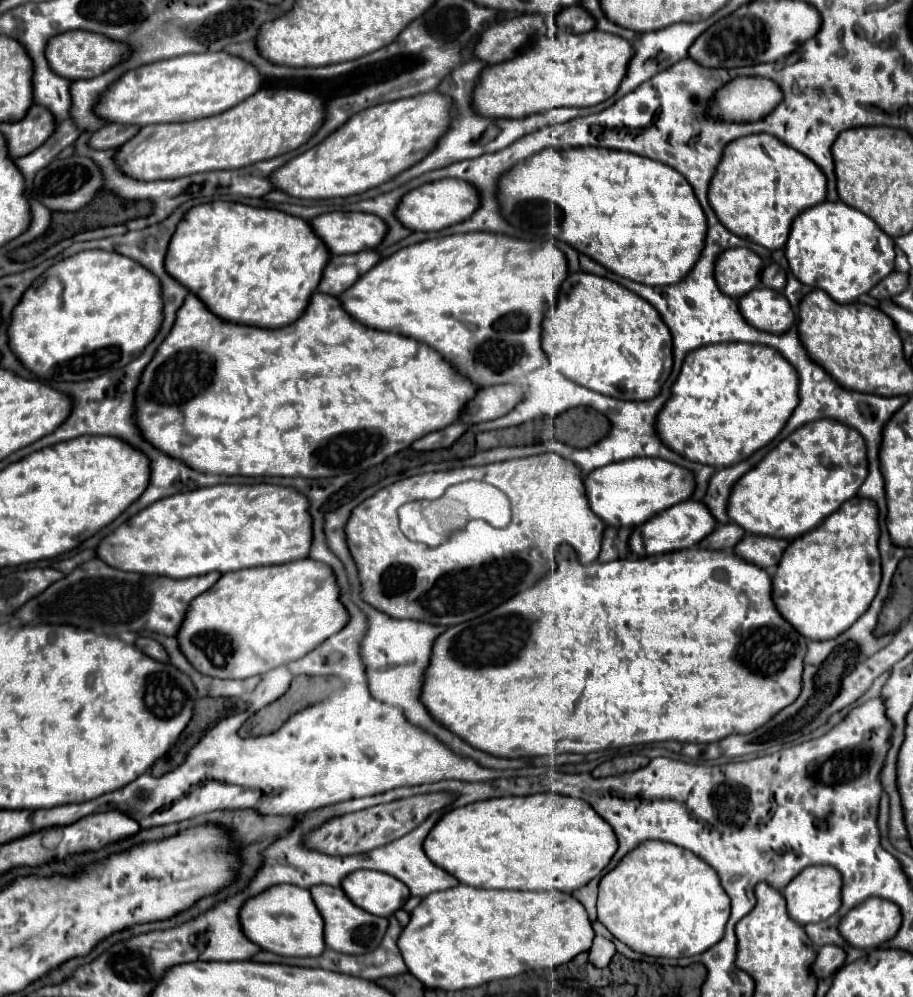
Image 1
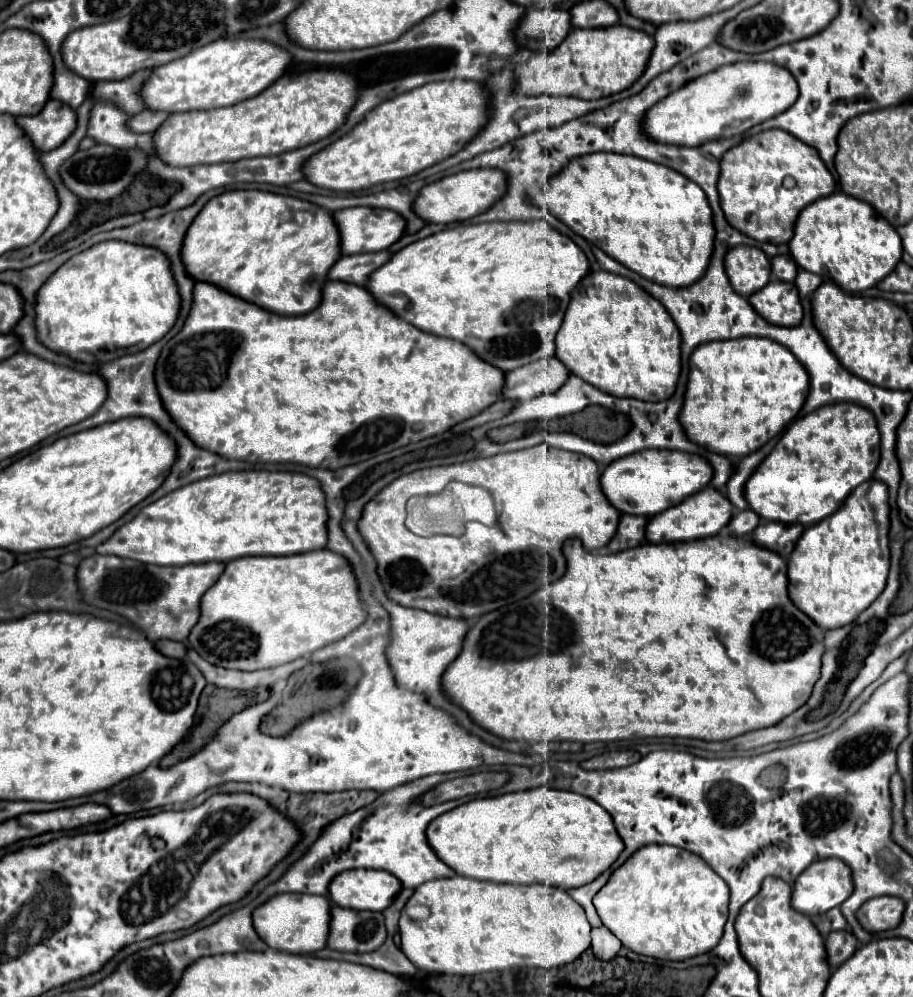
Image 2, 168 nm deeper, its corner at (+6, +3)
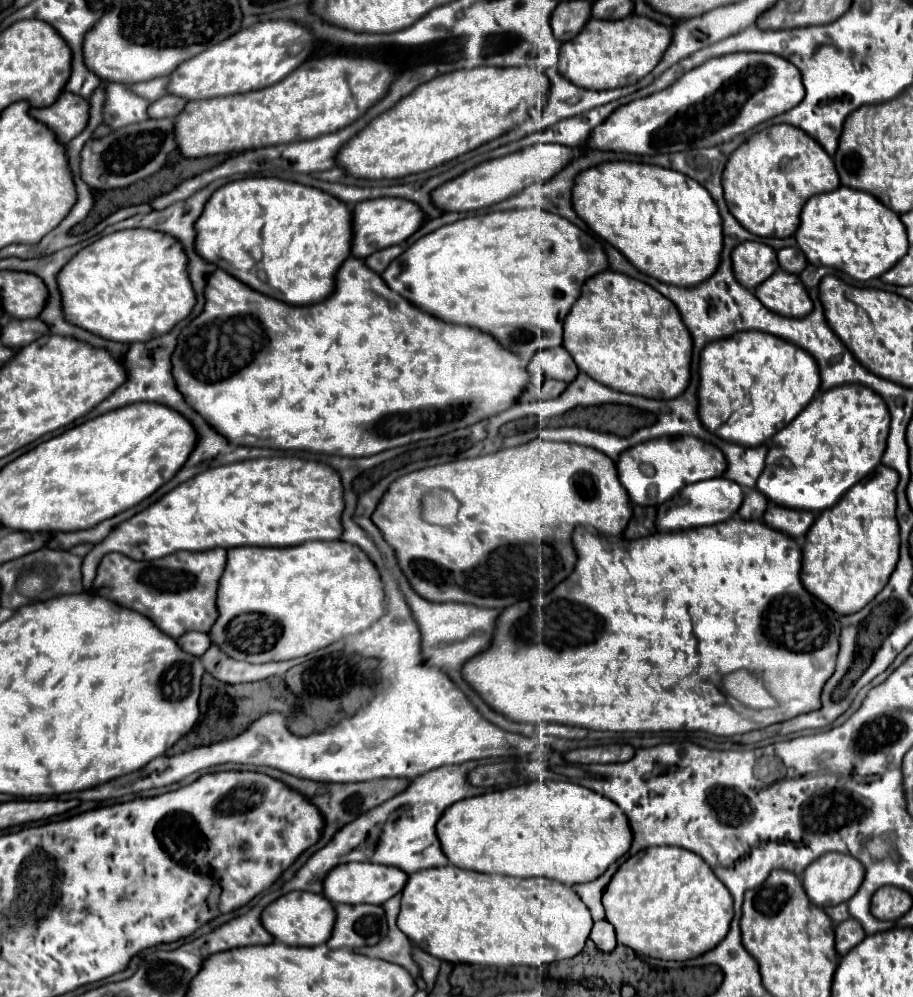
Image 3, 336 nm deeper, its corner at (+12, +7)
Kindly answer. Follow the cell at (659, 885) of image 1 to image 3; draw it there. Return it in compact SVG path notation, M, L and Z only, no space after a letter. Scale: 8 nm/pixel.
M678 846L646 848L622 862L602 894L602 904L606 920L616 928L618 944L632 948L638 956L644 954L660 960L690 960L712 950L712 946L728 934L730 920L734 916L728 888L700 856L694 856L694 852Z

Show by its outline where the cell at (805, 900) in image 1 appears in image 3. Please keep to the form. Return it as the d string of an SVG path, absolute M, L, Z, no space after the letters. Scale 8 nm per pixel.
M824 854L802 872L804 892L818 908L848 902L864 880L862 864L848 854Z

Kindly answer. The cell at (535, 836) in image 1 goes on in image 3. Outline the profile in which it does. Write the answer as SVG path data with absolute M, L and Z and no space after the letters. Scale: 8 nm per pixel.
M564 780L464 798L444 810L436 834L456 868L518 878L544 876L568 886L596 880L632 844L628 820L614 802Z

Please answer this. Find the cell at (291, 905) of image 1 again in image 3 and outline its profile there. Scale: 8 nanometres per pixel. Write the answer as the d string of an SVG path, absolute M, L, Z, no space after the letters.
M288 892L264 908L260 922L276 940L280 940L286 946L318 946L328 942L334 918L334 906L322 894Z

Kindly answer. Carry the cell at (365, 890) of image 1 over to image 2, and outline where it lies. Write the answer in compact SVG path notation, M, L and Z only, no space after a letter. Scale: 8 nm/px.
M346 870L330 882L328 894L336 906L352 908L352 910L380 910L382 912L394 902L394 898L398 896L400 890L402 890L402 884L390 872L384 872L384 870Z

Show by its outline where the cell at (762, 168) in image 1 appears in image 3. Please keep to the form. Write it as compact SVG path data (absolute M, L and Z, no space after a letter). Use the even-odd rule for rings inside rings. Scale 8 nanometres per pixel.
M774 124L764 128L740 144L724 168L724 200L730 214L752 234L788 238L796 232L800 210L808 198L836 190L840 186L832 158L824 148L800 128L790 124ZM788 156L792 162L780 170L780 160Z

